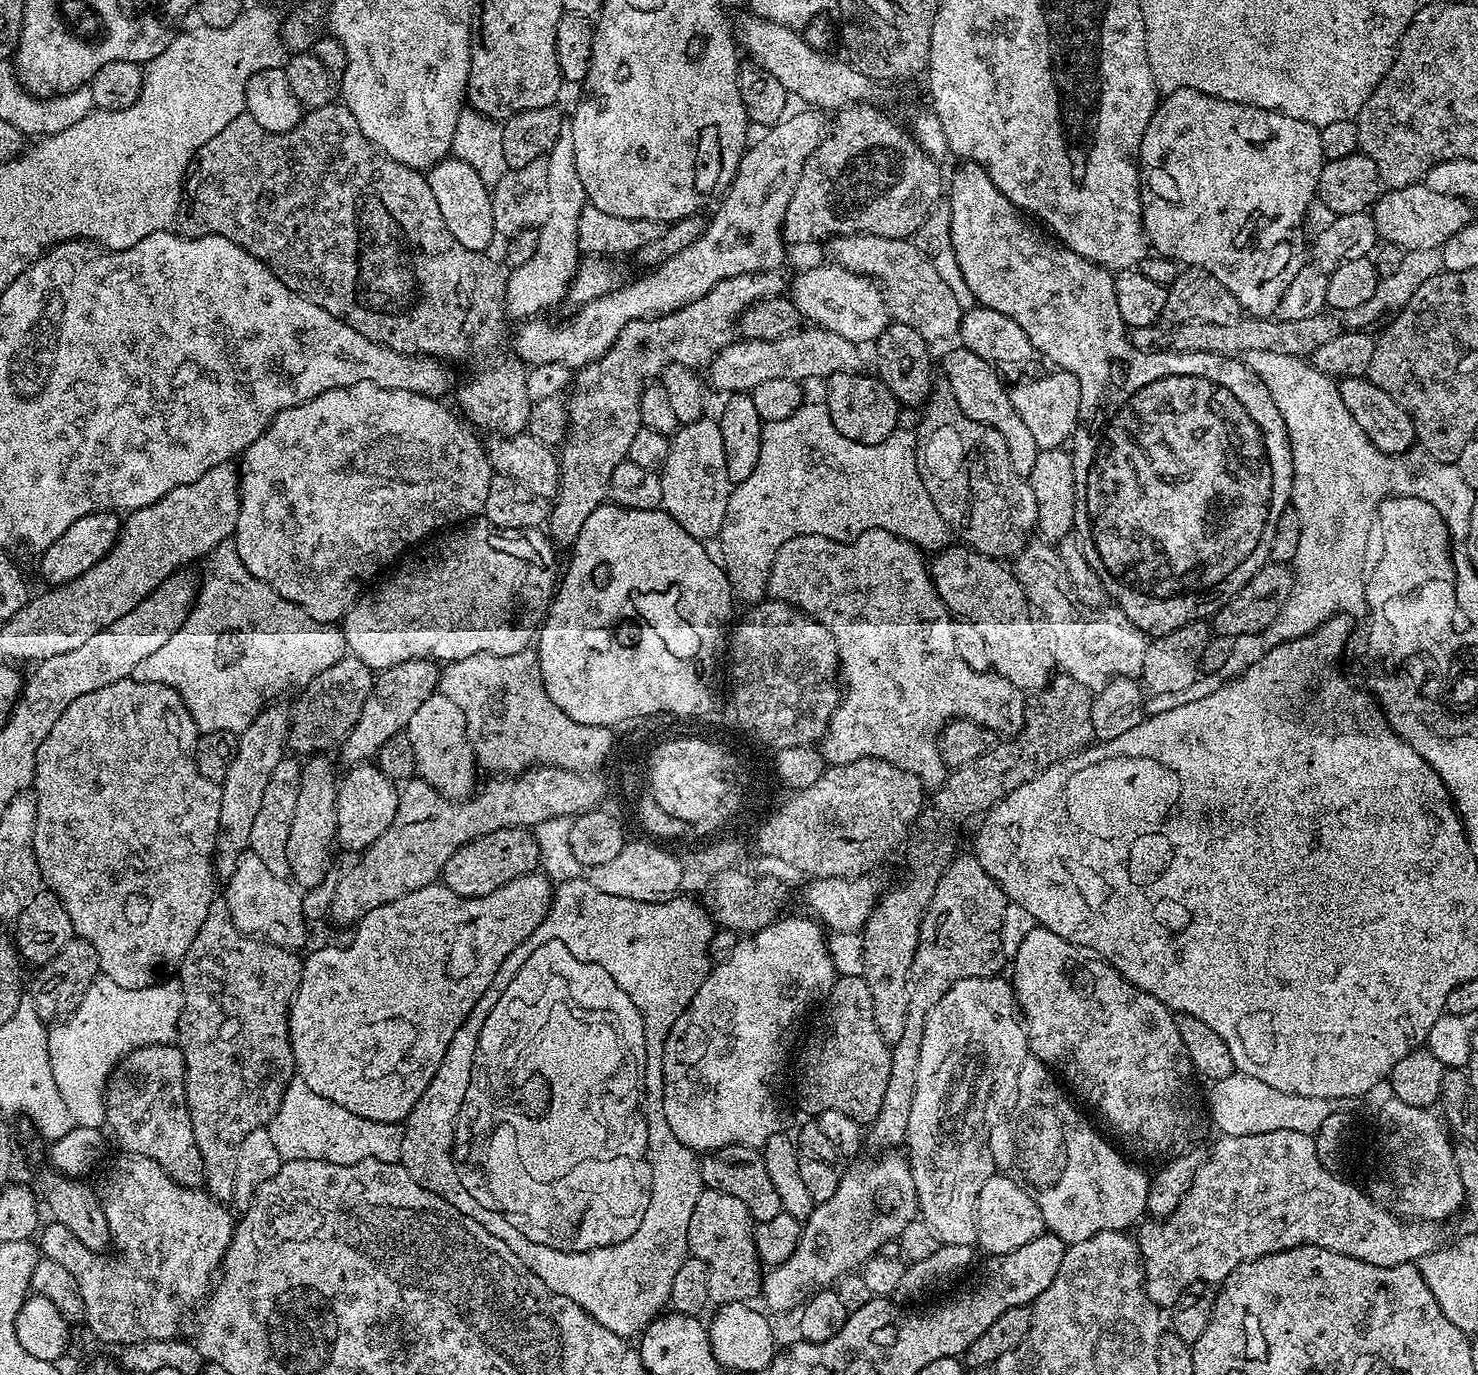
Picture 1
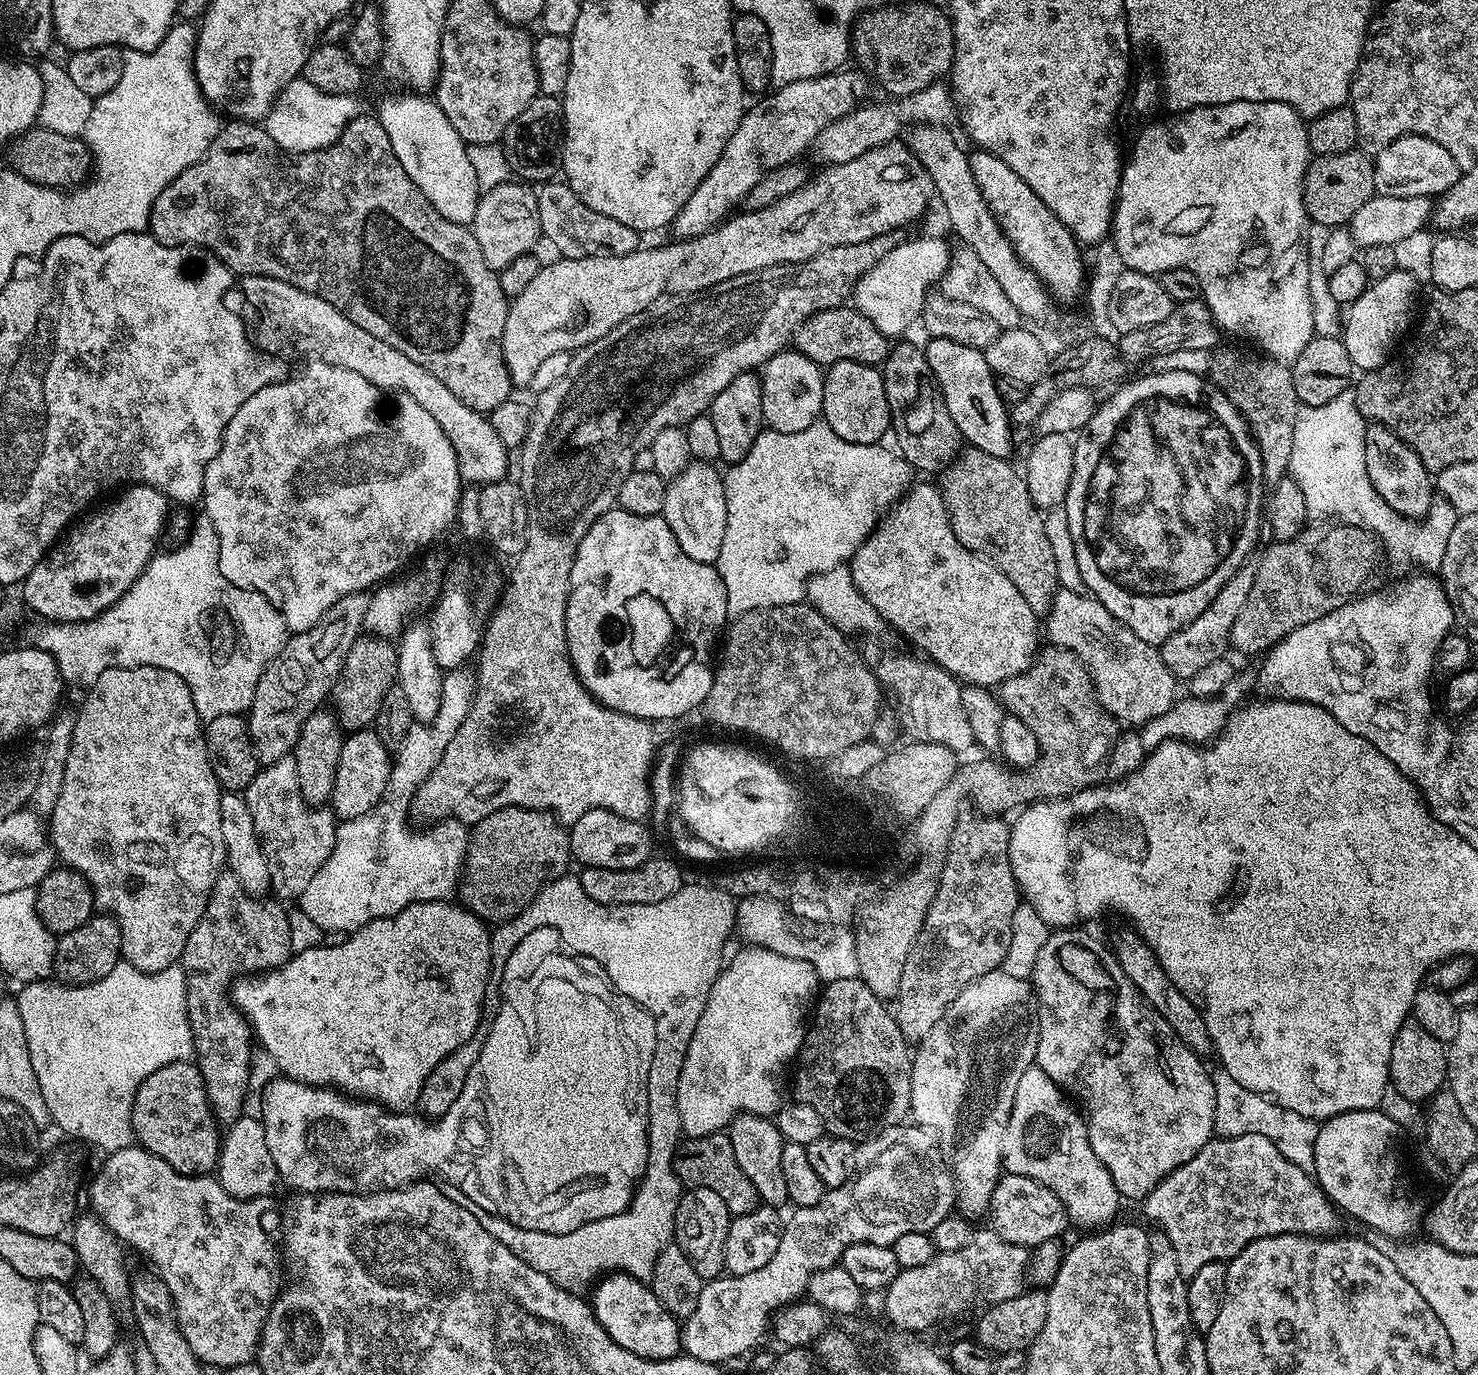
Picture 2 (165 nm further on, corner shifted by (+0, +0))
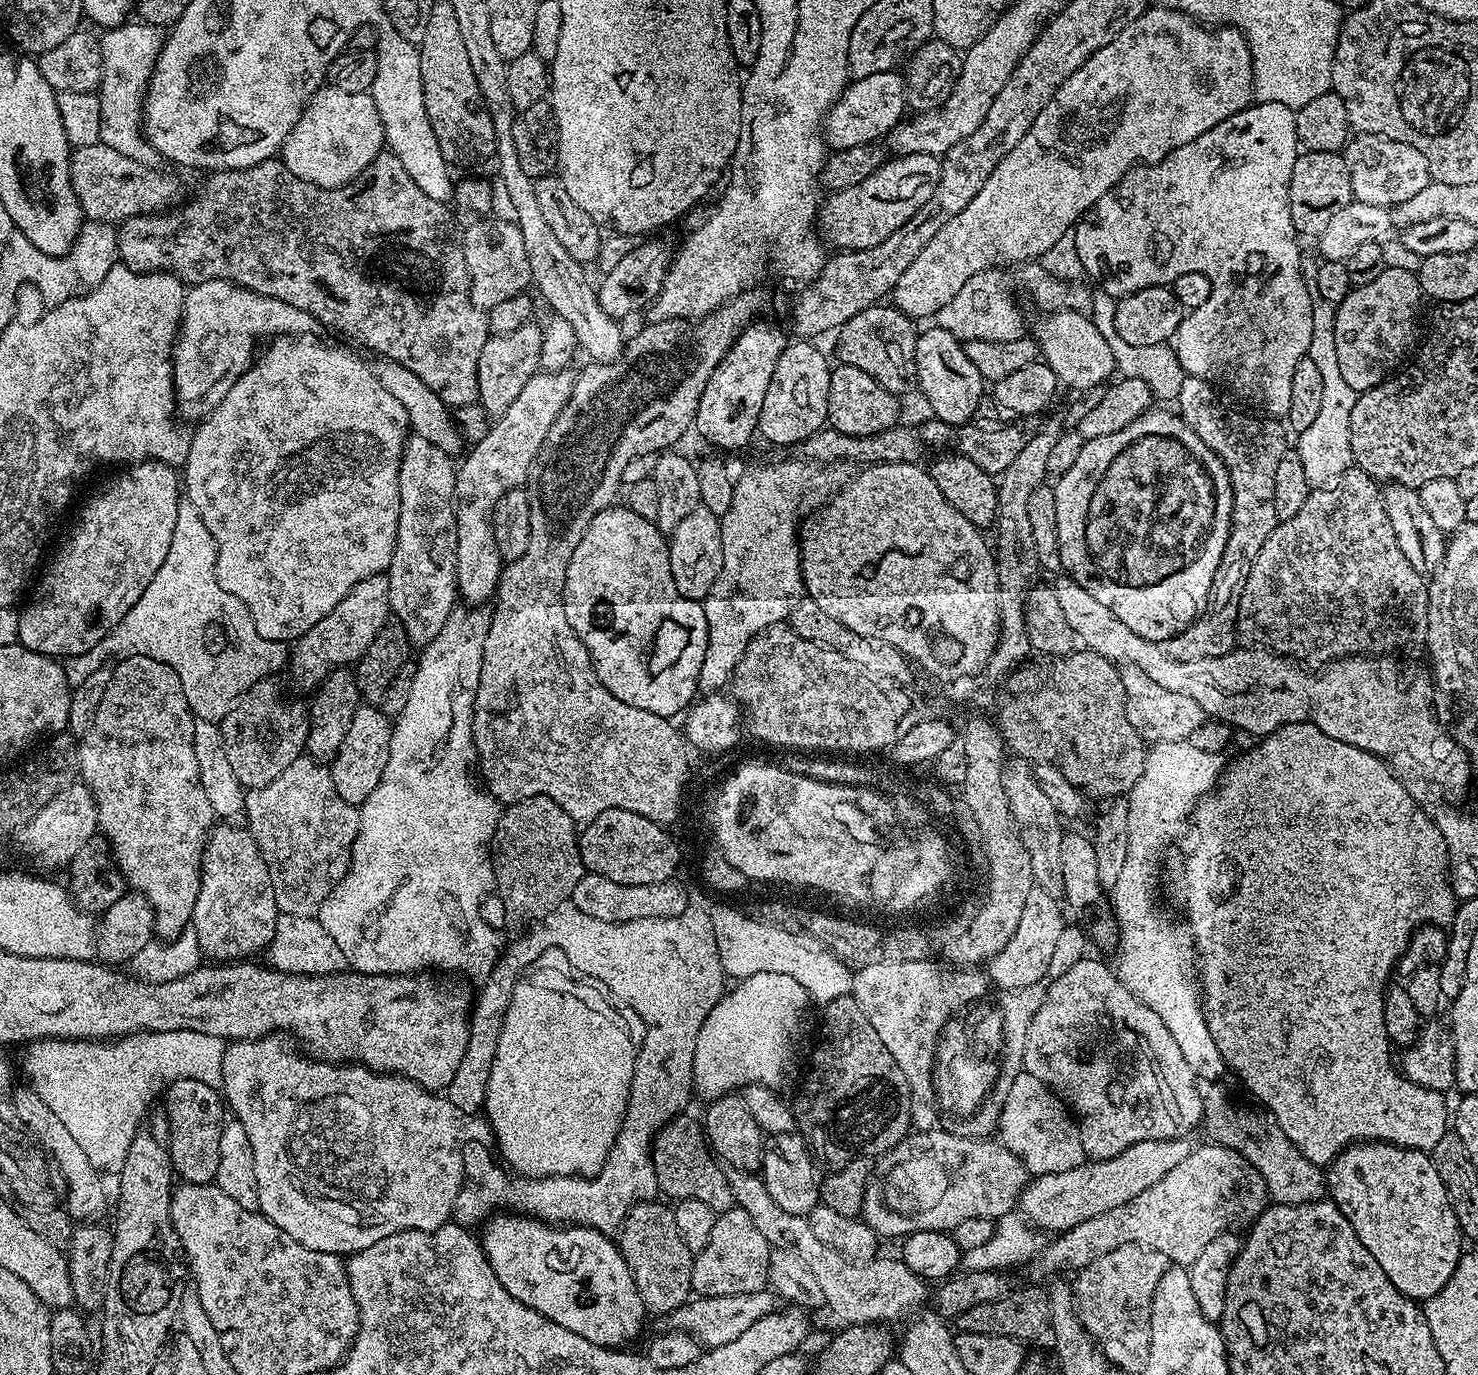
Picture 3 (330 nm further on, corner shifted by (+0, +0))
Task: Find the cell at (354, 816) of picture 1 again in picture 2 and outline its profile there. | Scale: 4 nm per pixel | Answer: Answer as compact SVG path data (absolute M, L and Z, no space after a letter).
M371 727L361 728L358 732L345 735L330 801L330 808L337 812L340 820L358 818L380 801L388 785L393 763L390 750L382 746L382 738L378 738L378 734Z

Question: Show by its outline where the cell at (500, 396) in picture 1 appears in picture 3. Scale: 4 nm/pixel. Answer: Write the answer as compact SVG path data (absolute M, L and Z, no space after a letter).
M382 150L374 158L374 162L370 162L370 166L366 166L366 170L361 172L356 179L350 181L348 184L343 184L341 188L323 188L317 184L306 182L302 178L298 178L294 174L290 174L290 170L284 165L283 159L273 158L271 160L264 160L258 166L250 166L242 170L230 170L229 172L213 172L207 177L208 181L204 184L204 189L197 194L193 200L185 199L179 206L173 207L171 210L163 214L153 214L150 216L132 216L128 220L123 221L119 225L117 231L117 253L119 263L126 265L130 270L135 272L171 272L180 277L181 280L187 282L189 285L201 284L207 280L230 280L237 284L241 284L243 288L249 288L252 292L260 292L264 296L273 296L279 300L285 300L290 306L294 306L298 310L306 310L310 315L316 319L321 325L324 324L328 328L336 327L338 331L344 336L349 336L352 340L357 340L358 343L368 343L374 351L380 355L384 360L393 360L402 366L406 366L406 370L410 370L414 374L418 374L418 378L422 378L422 382L426 382L426 386L430 386L430 390L434 390L438 394L438 398L442 398L444 403L451 406L453 409L464 407L467 404L477 403L480 391L478 390L478 358L482 358L482 346L486 346L488 337L488 318L485 309L476 308L472 304L472 295L470 294L471 280L468 278L468 267L464 261L464 249L459 243L456 244L452 241L452 216L448 213L449 205L443 200L435 200L430 198L430 194L422 194L414 178L410 178L410 174L406 174L402 162L398 162L398 158L392 152Z

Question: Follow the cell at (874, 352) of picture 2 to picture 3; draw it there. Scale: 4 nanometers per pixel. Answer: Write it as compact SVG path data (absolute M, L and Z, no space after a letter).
M881 302L871 308L862 310L850 318L835 333L836 352L839 363L858 366L858 370L866 370L874 382L886 386L897 398L901 398L917 387L916 382L916 338L913 317L907 316L895 306Z

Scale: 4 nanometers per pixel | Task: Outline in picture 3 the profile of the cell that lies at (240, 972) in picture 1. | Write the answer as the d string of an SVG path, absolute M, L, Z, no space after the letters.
M220 822L213 827L212 831L208 833L208 840L204 843L204 857L202 858L202 866L200 867L200 889L198 890L198 902L194 902L194 910L192 911L191 927L195 929L198 946L201 947L203 955L212 962L244 962L252 956L255 952L263 953L267 949L268 944L274 938L274 930L278 926L278 918L281 915L280 907L276 905L274 898L274 882L270 882L270 870L266 866L266 862L262 858L262 854L258 850L258 846L254 842L252 833L248 831L247 827L236 825L236 822Z

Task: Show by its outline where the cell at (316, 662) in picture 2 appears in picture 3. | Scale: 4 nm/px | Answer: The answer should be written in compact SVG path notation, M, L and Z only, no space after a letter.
M387 575L371 576L362 578L318 622L318 626L310 626L306 634L302 634L291 645L290 648L290 669L292 668L292 680L300 688L315 689L328 675L336 668L355 665L357 660L366 654L370 642L382 630L385 624L389 623L390 609L388 606L388 578Z

